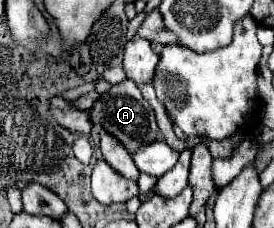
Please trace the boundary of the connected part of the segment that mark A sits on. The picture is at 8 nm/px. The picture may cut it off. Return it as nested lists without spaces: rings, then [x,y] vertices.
[[[125,79],[123,83],[113,85],[111,91],[103,93],[99,101],[93,105],[93,109],[89,111],[89,115],[91,115],[93,125],[101,125],[105,131],[115,135],[125,145],[125,149],[129,149],[129,153],[135,153],[139,147],[153,143],[159,133],[151,105],[143,99],[139,87],[131,79]]]

